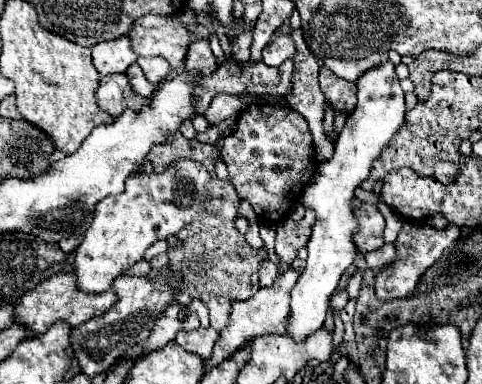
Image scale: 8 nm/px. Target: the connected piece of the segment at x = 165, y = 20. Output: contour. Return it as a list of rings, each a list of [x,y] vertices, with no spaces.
[[[142,16],[134,22],[126,36],[132,40],[132,48],[138,56],[160,56],[166,58],[174,70],[182,70],[182,60],[186,58],[186,48],[190,46],[190,32],[174,16]]]

